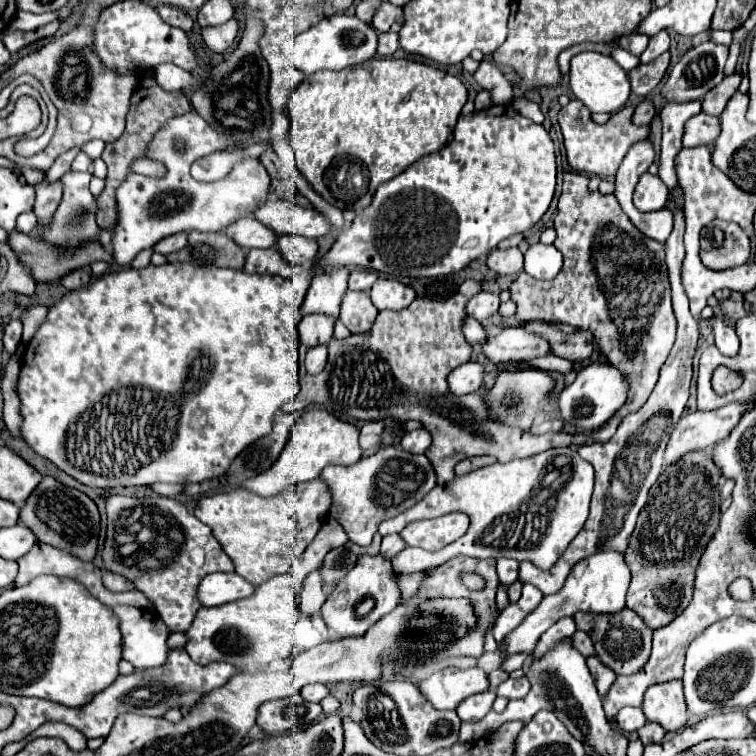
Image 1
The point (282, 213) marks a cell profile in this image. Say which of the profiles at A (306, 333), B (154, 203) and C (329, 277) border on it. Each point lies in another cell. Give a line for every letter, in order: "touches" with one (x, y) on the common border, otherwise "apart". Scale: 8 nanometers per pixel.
A: apart
B: touches (259, 206)
C: apart

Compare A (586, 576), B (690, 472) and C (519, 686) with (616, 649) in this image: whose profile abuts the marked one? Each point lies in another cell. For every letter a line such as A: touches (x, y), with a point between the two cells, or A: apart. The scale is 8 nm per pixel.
A: touches (599, 612)
B: touches (639, 617)
C: apart

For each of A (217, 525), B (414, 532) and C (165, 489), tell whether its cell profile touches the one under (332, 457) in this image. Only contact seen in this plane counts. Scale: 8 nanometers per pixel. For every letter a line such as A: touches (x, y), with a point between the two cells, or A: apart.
A: touches (277, 492)
B: apart
C: apart

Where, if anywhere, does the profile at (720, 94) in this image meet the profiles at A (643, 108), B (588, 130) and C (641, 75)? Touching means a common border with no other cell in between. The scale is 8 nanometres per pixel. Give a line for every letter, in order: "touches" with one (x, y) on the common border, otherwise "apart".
A: apart
B: apart
C: apart

